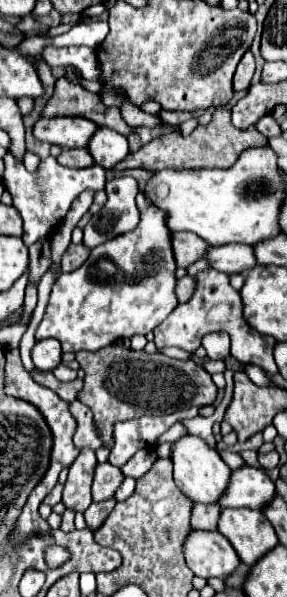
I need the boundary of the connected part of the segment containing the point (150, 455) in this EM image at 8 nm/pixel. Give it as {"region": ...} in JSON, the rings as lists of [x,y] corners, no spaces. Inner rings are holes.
{"region":[[[145,447],[145,449],[139,449],[123,467],[123,475],[125,477],[133,477],[133,479],[139,479],[151,465],[153,461],[157,459],[157,453],[155,453],[155,447]]]}

